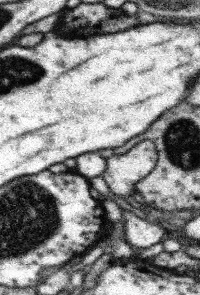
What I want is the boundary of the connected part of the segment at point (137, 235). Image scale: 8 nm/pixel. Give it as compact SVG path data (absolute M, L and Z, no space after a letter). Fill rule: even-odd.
M125 209L122 211L122 217L124 221L124 239L131 248L137 251L145 250L163 241L166 229L161 226L161 222L151 223Z

